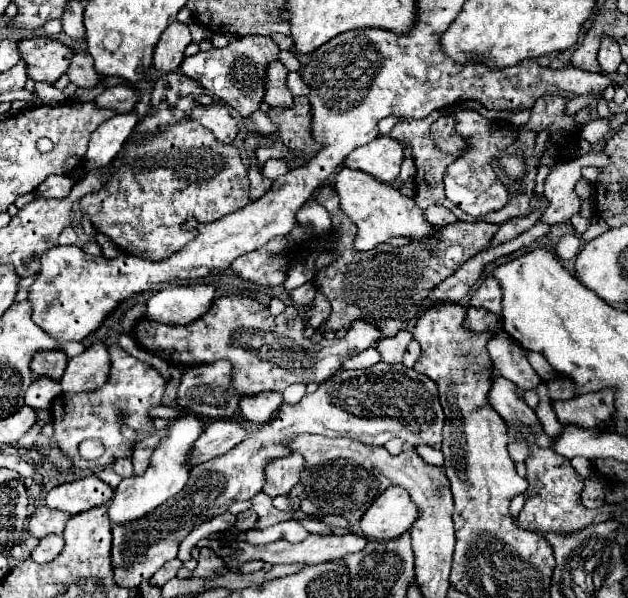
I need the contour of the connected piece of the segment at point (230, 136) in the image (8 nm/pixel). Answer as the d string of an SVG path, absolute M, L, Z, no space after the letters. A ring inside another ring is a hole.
M210 103L210 105L198 105L190 113L192 119L198 119L206 129L210 129L218 141L232 143L240 133L240 123L234 117L234 113L222 105L222 103Z

